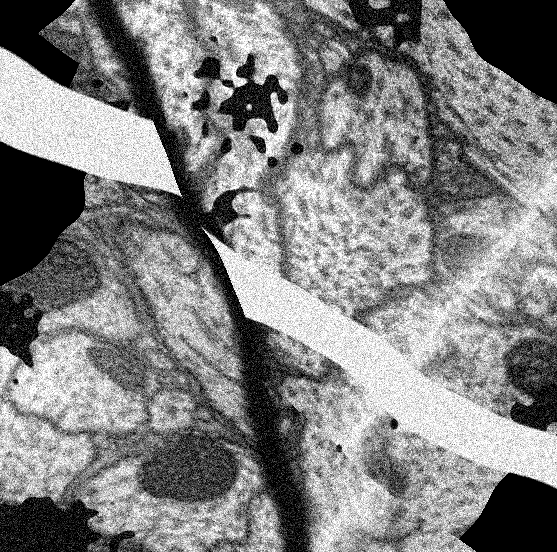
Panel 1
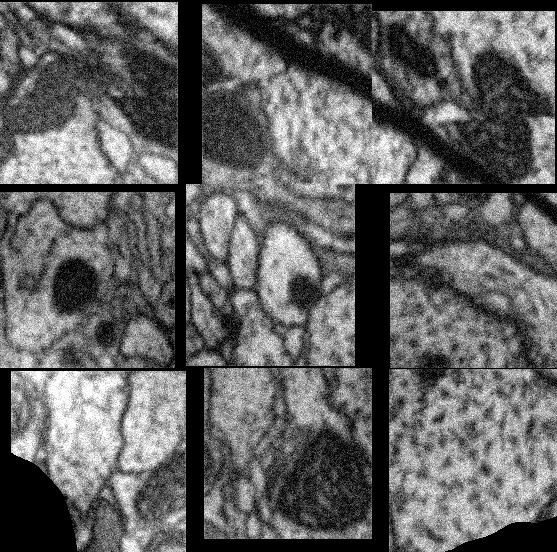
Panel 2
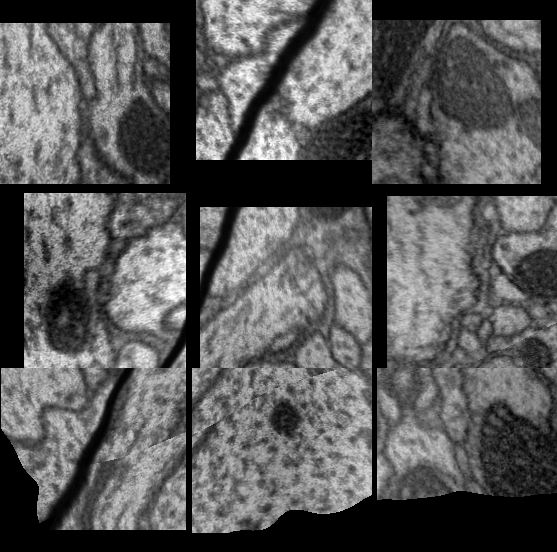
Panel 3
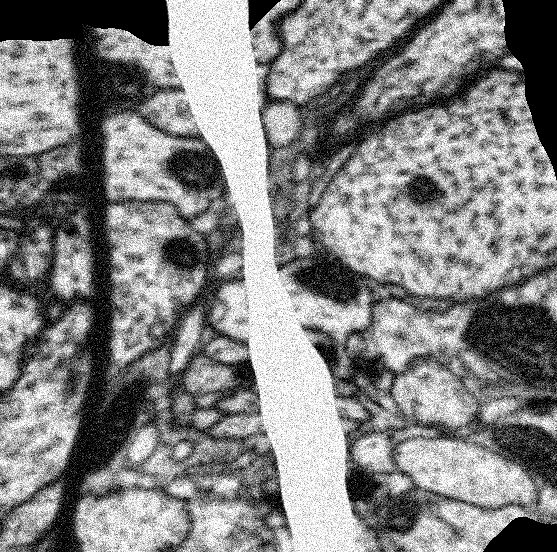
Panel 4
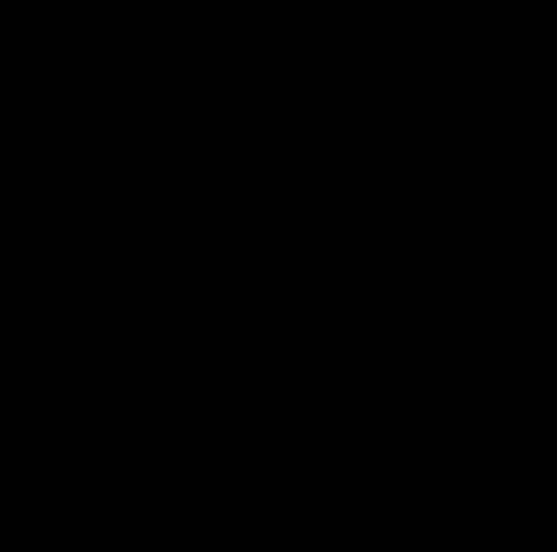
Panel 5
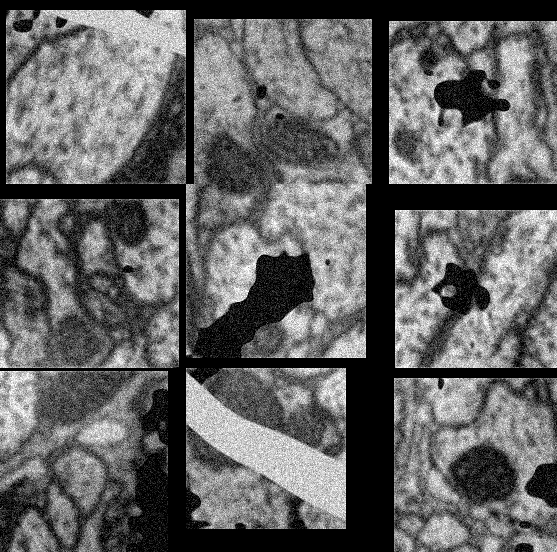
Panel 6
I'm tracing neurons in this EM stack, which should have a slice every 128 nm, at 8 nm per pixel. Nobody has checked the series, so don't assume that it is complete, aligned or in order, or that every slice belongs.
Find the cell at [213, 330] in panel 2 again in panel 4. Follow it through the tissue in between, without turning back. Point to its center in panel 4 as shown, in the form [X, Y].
[244, 401]

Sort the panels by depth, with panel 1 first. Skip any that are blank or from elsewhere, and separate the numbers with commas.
1, 3, 6, 2, 4

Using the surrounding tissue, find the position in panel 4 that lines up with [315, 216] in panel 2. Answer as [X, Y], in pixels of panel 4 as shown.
[223, 282]

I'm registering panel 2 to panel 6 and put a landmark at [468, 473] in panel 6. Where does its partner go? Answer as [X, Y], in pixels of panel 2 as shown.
[90, 277]

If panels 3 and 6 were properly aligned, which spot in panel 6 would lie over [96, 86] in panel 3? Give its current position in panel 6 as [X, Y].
[28, 307]

